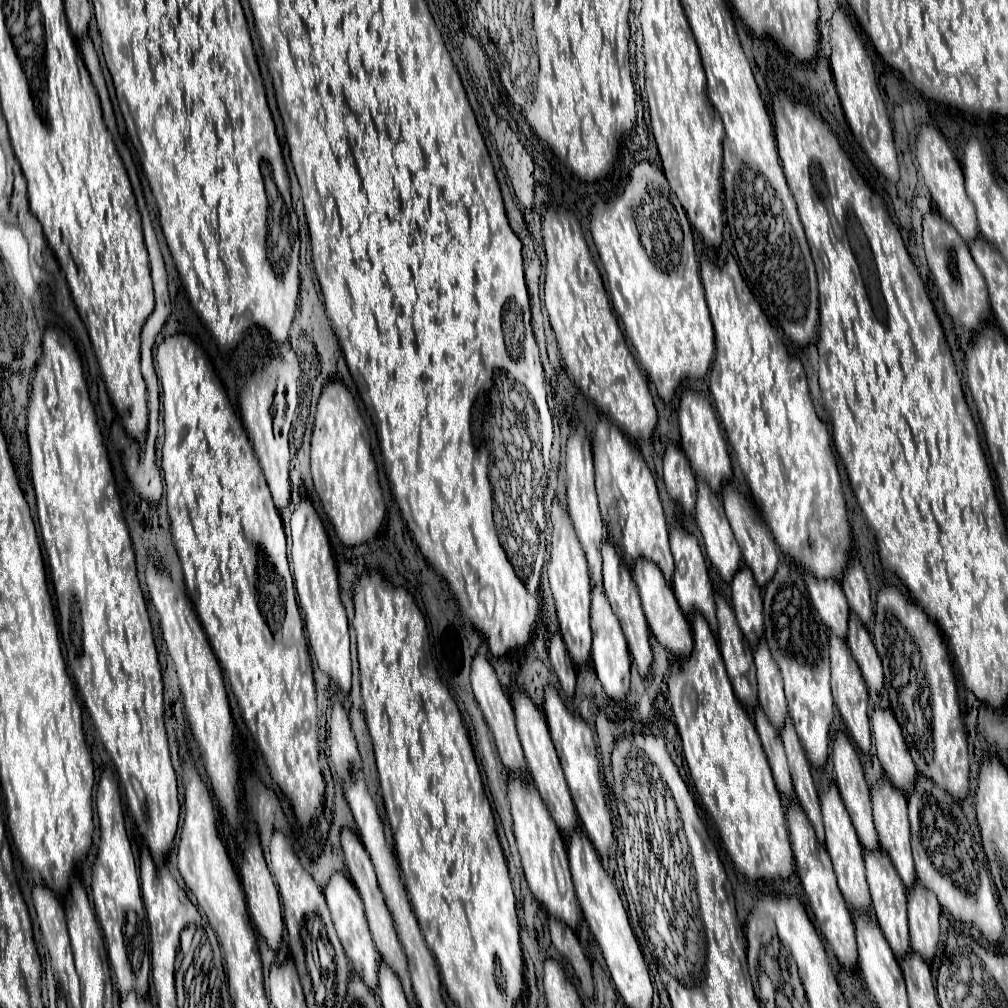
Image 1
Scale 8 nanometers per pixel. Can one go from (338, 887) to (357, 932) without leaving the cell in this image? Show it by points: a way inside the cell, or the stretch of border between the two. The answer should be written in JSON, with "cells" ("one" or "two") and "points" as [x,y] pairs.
{"cells":"one","points":[[347,910]]}

